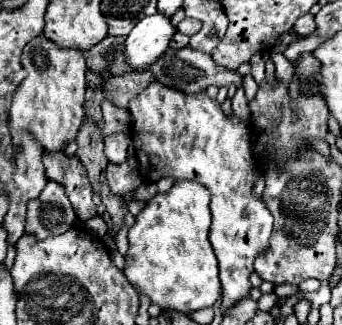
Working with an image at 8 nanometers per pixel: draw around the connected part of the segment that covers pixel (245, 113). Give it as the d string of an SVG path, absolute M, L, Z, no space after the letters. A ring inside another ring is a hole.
M237 89L237 93L233 95L233 113L241 119L249 119L249 107L247 107L247 99L245 99L245 91Z

